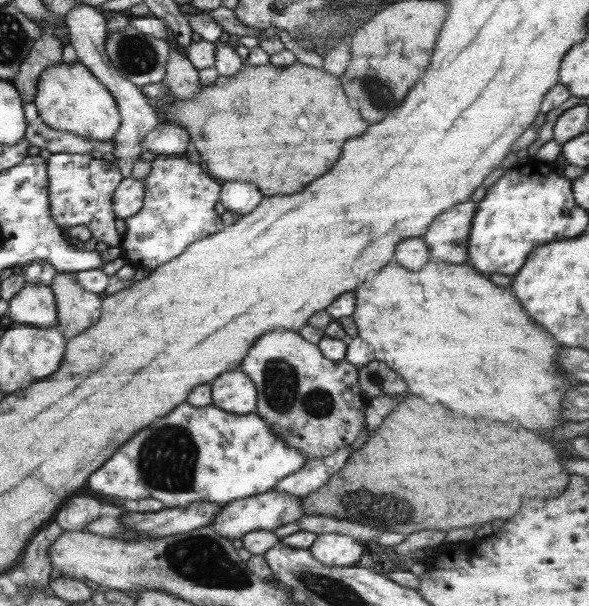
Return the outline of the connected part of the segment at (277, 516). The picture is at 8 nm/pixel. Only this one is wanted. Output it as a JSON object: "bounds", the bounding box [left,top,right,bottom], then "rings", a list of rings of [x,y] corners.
{"bounds":[210,491,305,539],"rings":[[[268,491],[266,494],[254,495],[252,498],[240,499],[224,505],[212,519],[210,526],[218,535],[226,539],[242,539],[242,536],[252,531],[274,532],[278,527],[286,523],[294,523],[305,514],[304,505],[297,496],[286,493],[286,491]]]}

